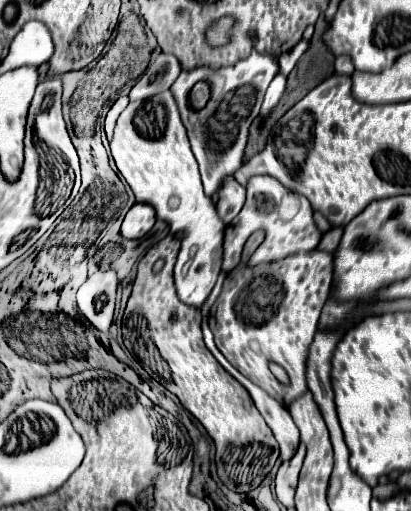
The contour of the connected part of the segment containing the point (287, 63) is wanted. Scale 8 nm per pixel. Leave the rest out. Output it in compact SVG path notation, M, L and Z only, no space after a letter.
M301 39L292 50L284 52L279 57L280 71L282 74L288 76L290 71L296 66L299 58L305 53L310 45L309 41Z

